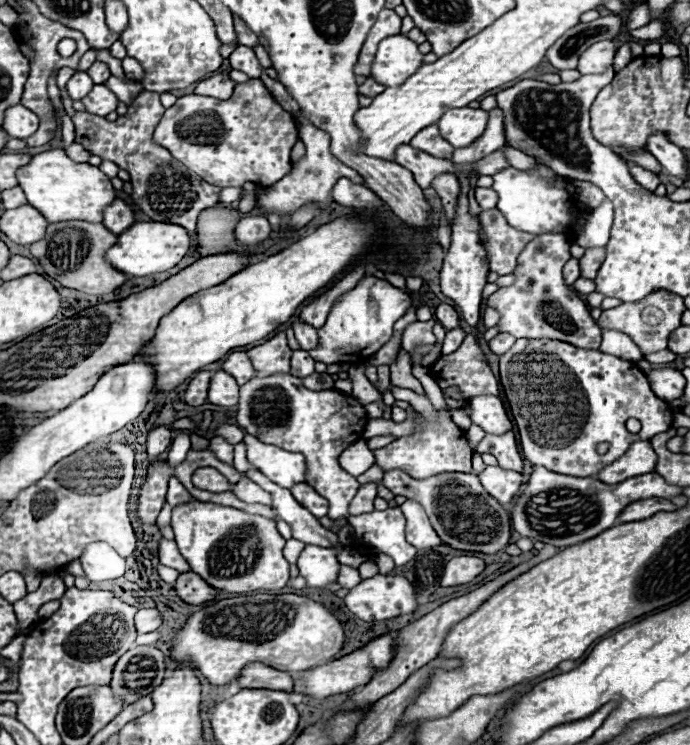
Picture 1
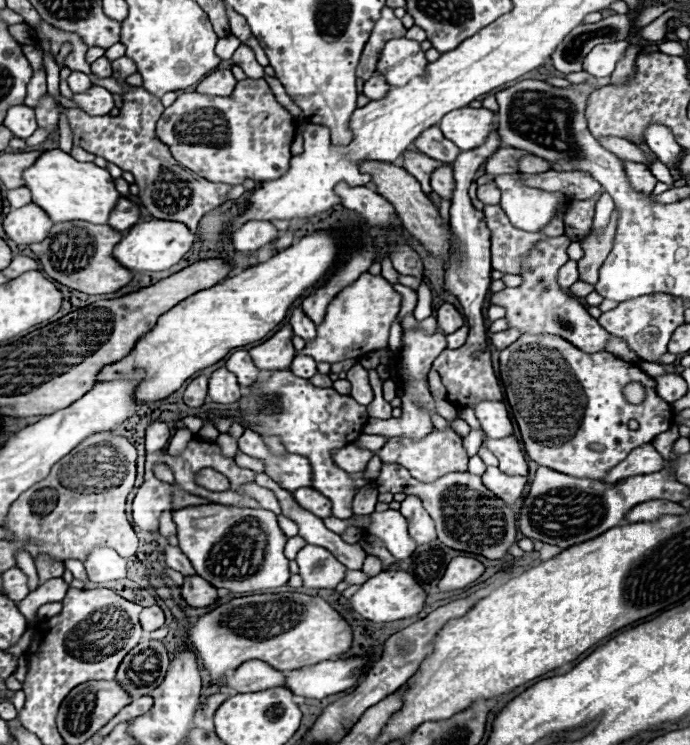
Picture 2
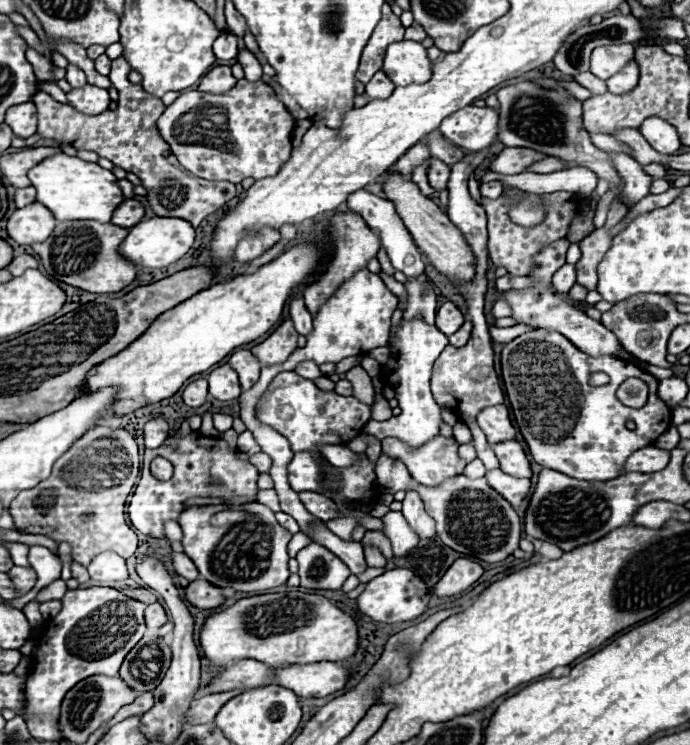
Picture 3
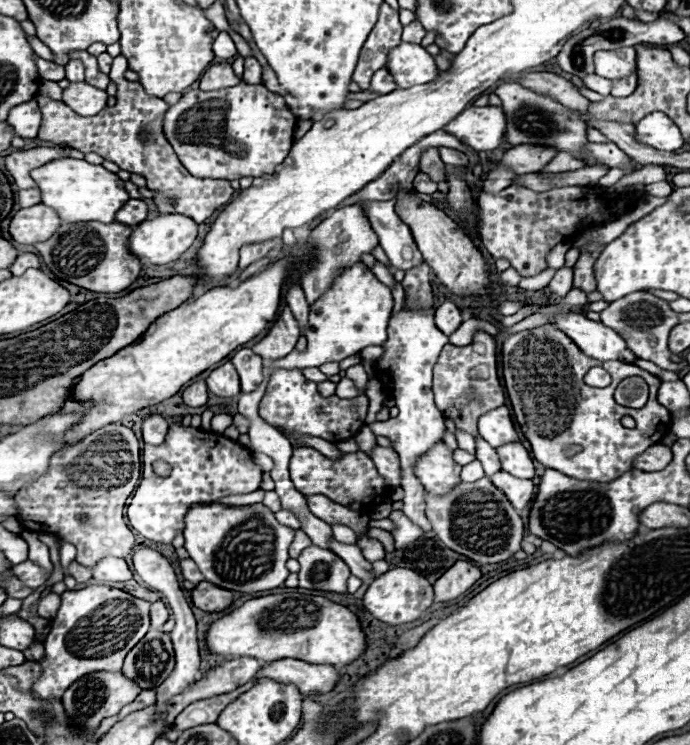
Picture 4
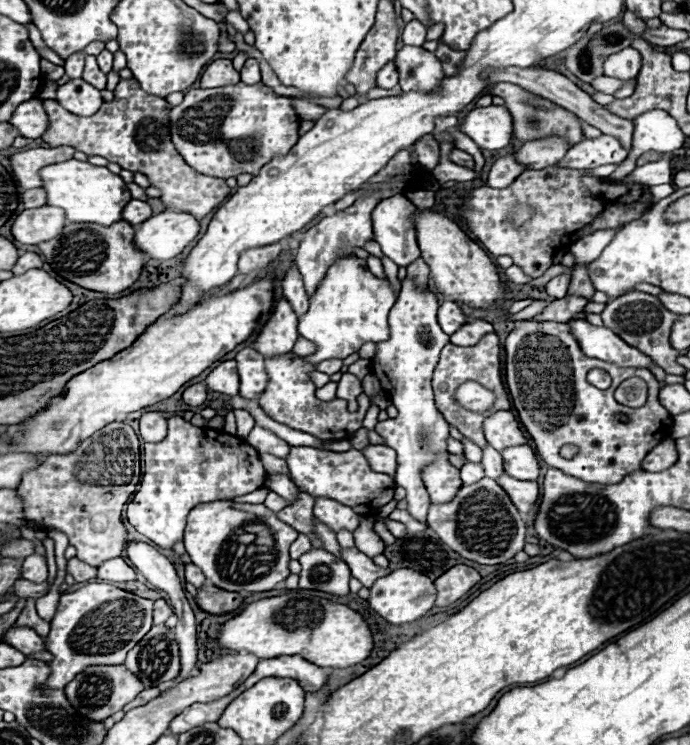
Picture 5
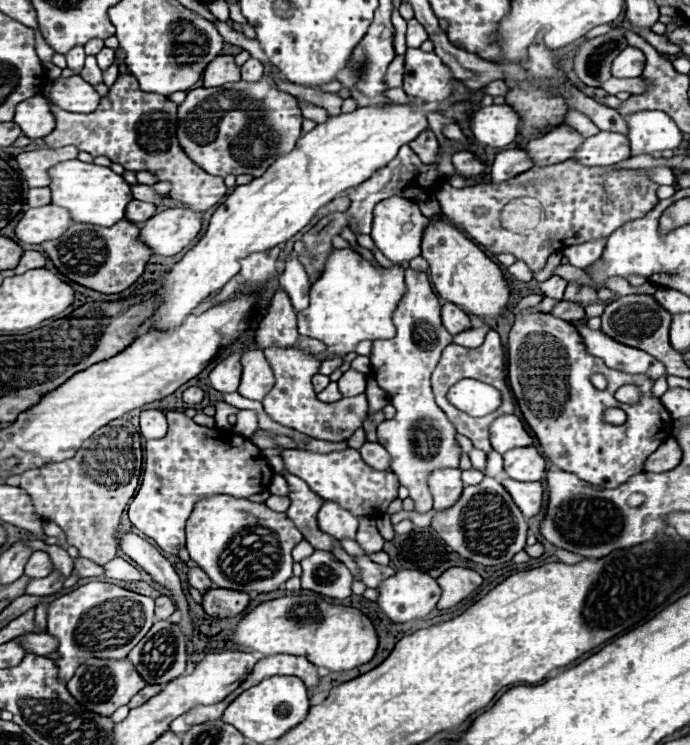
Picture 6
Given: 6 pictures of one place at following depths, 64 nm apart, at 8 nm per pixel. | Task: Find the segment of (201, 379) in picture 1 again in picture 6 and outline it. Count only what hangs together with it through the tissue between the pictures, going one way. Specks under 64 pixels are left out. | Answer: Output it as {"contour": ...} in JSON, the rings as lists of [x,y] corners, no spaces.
{"contour":[[[192,386],[192,388],[184,390],[182,398],[184,398],[184,402],[186,402],[188,406],[196,406],[196,404],[200,404],[200,402],[204,400],[204,390],[198,388],[198,386]]]}

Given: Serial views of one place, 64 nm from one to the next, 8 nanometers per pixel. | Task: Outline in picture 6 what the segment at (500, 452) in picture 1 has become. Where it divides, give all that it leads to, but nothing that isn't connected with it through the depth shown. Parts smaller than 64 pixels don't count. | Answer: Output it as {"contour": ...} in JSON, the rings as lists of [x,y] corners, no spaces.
{"contour":[[[534,446],[514,448],[502,454],[504,456],[504,472],[520,482],[538,482],[544,476],[546,460]]]}

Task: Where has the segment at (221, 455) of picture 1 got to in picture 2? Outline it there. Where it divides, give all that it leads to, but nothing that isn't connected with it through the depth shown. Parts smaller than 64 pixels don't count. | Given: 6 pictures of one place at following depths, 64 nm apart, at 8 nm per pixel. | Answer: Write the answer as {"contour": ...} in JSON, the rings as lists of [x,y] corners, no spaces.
{"contour":[[[220,434],[220,436],[216,438],[216,444],[220,446],[220,450],[222,450],[224,456],[228,456],[228,458],[234,456],[234,452],[236,452],[236,440],[234,440],[232,436],[228,436],[228,434]]]}

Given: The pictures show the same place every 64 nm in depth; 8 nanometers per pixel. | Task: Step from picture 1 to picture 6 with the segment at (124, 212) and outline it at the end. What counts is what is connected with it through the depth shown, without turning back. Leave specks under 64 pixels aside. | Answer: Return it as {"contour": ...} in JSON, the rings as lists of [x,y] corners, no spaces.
{"contour":[[[132,200],[126,208],[126,220],[128,222],[134,222],[134,224],[140,224],[140,222],[146,222],[148,218],[152,218],[156,214],[156,206],[150,204],[150,202],[142,202],[142,200]]]}

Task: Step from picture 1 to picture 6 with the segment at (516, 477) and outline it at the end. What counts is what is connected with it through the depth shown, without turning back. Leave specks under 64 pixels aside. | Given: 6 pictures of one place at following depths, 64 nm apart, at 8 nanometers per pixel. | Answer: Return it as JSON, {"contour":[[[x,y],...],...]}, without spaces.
{"contour":[[[504,478],[502,486],[510,492],[514,504],[522,510],[526,518],[536,516],[544,506],[544,488],[540,482],[518,482],[512,478]]]}

